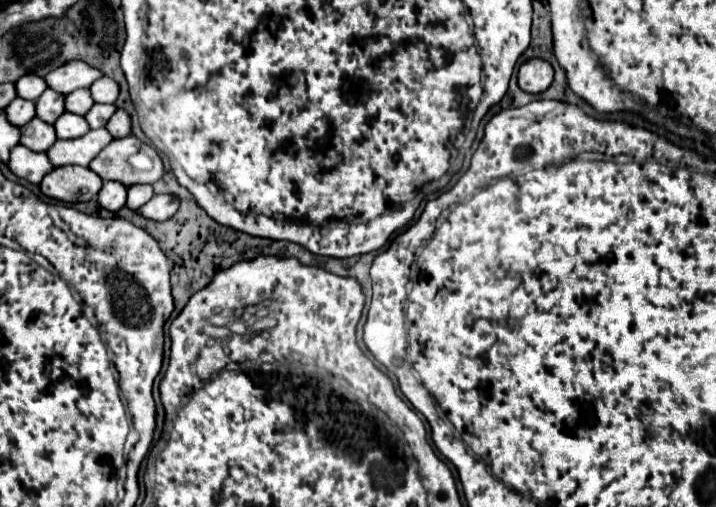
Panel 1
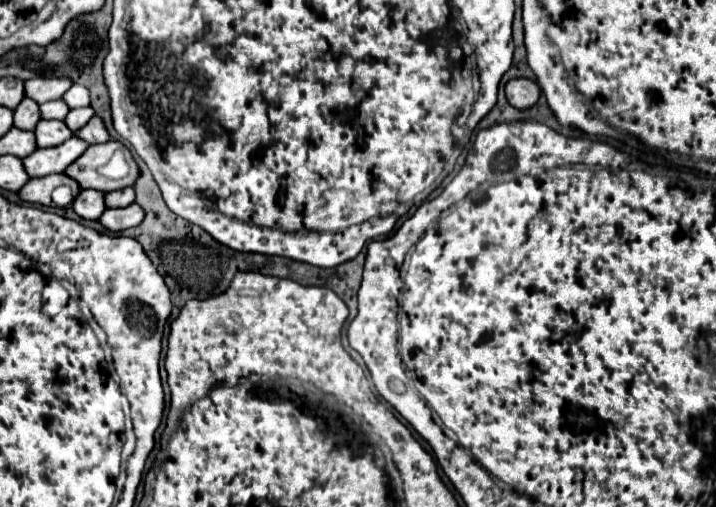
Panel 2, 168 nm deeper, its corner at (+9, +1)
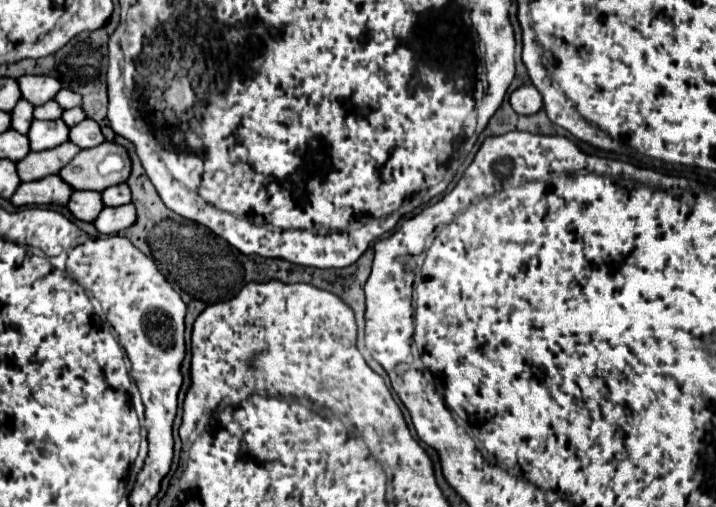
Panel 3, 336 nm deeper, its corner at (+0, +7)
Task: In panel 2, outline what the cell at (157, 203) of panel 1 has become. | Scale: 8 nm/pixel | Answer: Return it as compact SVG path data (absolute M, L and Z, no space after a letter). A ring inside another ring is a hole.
M133 202L133 206L125 206L125 208L111 208L105 210L99 218L99 222L109 230L109 232L121 232L133 226L139 226L139 222L143 220L143 210L139 204Z

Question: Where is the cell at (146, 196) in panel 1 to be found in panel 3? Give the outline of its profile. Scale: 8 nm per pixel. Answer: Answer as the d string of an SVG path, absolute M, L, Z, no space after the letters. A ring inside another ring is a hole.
M124 182L124 184L118 184L118 186L106 188L102 192L102 200L104 200L104 206L122 206L122 204L128 204L128 202L132 202L130 186Z

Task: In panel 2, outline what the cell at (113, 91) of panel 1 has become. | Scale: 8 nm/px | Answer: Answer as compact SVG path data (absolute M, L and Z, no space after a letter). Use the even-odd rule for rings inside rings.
M73 84L61 98L69 108L83 108L83 106L89 106L89 92L85 86L79 86L79 84Z

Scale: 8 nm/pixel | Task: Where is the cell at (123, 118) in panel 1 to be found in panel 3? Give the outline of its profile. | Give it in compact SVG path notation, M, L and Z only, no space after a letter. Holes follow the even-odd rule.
M86 118L80 124L70 128L70 140L74 144L80 144L80 148L92 148L92 146L98 146L104 142L104 134L96 120Z

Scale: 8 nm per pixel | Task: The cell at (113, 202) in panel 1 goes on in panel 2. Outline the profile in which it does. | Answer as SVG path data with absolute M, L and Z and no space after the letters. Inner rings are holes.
M81 190L75 202L75 214L83 220L99 220L105 210L105 194L99 190Z

